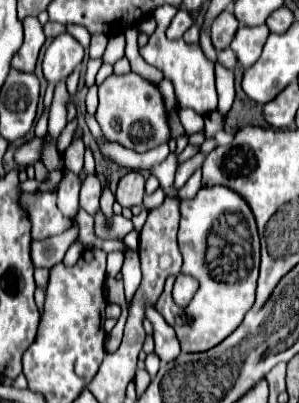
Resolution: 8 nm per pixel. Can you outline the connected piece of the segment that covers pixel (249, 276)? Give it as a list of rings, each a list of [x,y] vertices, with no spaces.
[[[200,188],[196,198],[182,200],[182,218],[178,230],[178,246],[184,256],[182,274],[190,274],[200,282],[188,308],[180,310],[172,302],[174,276],[166,280],[166,288],[156,302],[156,310],[176,330],[182,352],[206,352],[230,336],[254,306],[260,242],[254,216],[248,204],[230,188]]]

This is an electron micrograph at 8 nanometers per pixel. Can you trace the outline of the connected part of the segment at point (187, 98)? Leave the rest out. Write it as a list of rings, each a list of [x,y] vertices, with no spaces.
[[[162,4],[162,6],[158,6],[158,10],[154,10],[154,18],[158,22],[158,28],[150,36],[150,42],[140,48],[140,56],[148,64],[160,68],[164,72],[164,76],[172,80],[172,84],[176,88],[176,98],[182,108],[192,108],[194,112],[206,116],[218,108],[214,62],[210,62],[204,56],[200,44],[186,44],[184,40],[168,40],[166,38],[166,28],[168,28],[170,20],[176,16],[176,12],[178,12],[178,8],[170,6],[170,4]]]

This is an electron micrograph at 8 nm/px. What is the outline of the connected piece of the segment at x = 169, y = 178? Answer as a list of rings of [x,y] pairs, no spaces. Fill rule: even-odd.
[[[170,152],[170,156],[166,158],[166,164],[164,166],[158,166],[158,170],[152,170],[152,174],[160,180],[160,186],[164,188],[166,196],[176,196],[176,190],[172,188],[176,166],[178,166],[178,154]]]

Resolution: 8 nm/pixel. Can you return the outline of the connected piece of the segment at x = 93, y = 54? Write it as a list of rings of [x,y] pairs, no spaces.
[[[92,34],[92,42],[90,42],[90,58],[100,58],[106,50],[108,44],[108,36],[106,34]]]

